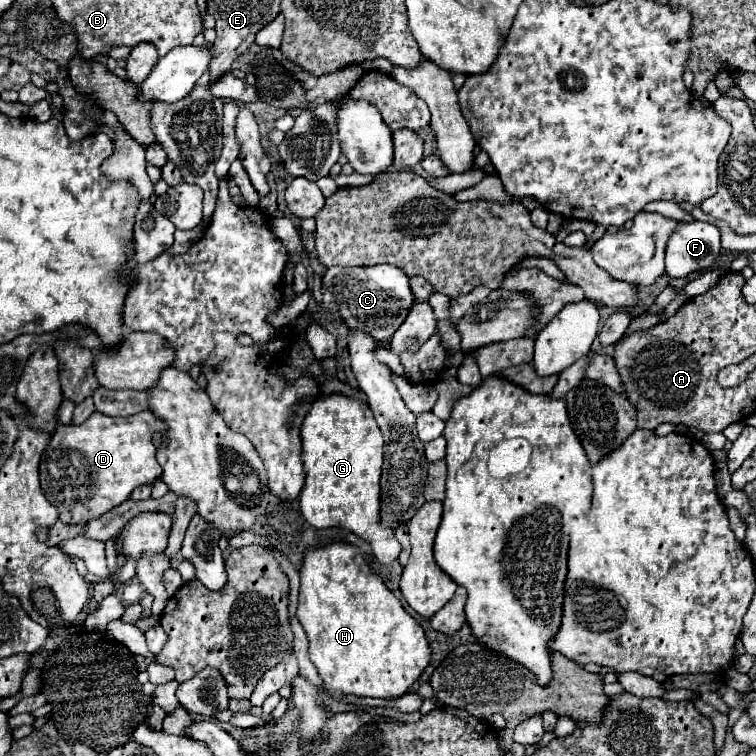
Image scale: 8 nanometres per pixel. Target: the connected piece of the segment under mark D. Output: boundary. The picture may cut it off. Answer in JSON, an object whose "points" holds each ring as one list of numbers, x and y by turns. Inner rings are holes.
{"points":[[95,411,81,425,59,425,39,465,41,489,49,503,57,507,59,521,67,525,89,523,127,501,133,489,155,483,161,477,161,465,155,457,157,447,153,443,155,433,165,437,167,427,151,411,131,417,109,417]]}

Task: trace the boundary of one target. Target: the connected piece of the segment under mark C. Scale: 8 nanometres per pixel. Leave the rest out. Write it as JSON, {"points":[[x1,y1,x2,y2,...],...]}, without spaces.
{"points":[[369,265,369,267,313,267,323,277,325,289,335,297,341,319,349,329,361,329,385,343,401,327,407,313,411,311,415,297,409,285,409,277,391,265]]}

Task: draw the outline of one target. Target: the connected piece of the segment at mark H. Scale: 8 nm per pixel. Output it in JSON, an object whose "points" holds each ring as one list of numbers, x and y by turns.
{"points":[[333,543,329,547,323,549,309,549,305,553,305,561,301,567,301,591,299,591,299,607,297,607,297,619,303,625,307,637,309,637,309,657,311,663,315,665,319,677,323,679,323,687,327,693,331,695,355,695,355,697,379,697,379,699,397,699,403,697,405,693,409,693,409,689,413,687,413,683,421,677,421,673,427,669,429,661,431,661,431,649,429,643,425,639,425,633,421,629,421,625,401,607,399,599,387,589,387,585,381,581,379,575,373,573,373,569,365,563,365,559,361,557,359,549,349,545,349,543]]}

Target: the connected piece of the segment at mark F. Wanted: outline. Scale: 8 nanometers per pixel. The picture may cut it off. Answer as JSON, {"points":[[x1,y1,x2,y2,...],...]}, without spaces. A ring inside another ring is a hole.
{"points":[[693,221,679,223,671,235,665,253,665,265,669,277,687,279,693,273,703,273,721,257,719,229,713,223]]}

